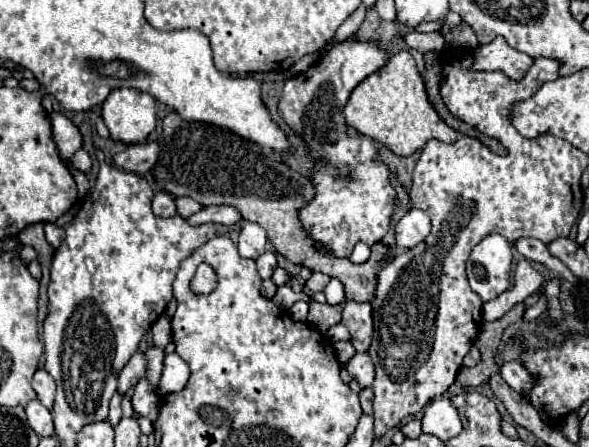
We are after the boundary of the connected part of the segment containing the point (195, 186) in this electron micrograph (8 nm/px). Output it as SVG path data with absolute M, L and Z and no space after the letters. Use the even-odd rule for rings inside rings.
M175 111L163 119L161 155L153 169L157 185L171 195L189 195L199 205L231 205L241 211L245 221L259 223L275 247L285 259L305 265L311 271L321 271L329 277L337 277L345 285L347 301L371 301L377 285L377 271L389 255L385 243L375 243L365 263L351 265L347 257L331 255L321 243L313 241L299 221L299 209L315 197L313 183L287 167L279 155L265 153L259 145L241 139L231 131L223 131L205 123L187 123ZM251 181L251 189L249 189Z

